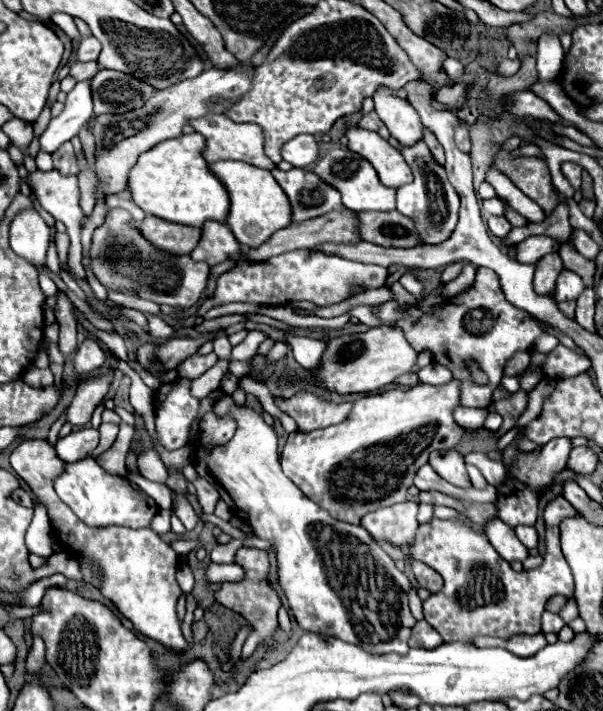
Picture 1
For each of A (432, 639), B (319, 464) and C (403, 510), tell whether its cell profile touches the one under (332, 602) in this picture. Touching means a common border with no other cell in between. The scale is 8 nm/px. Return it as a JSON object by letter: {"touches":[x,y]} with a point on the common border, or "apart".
{"A":{"touches":[410,636]},"B":{"touches":[323,508]},"C":{"touches":[367,531]}}

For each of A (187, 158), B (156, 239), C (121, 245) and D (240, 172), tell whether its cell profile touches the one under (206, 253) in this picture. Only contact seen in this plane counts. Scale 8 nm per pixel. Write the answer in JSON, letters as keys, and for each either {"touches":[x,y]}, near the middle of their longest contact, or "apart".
{"A":{"touches":[212,220]},"B":{"touches":[197,243]},"C":{"touches":[199,261]},"D":{"touches":[233,235]}}

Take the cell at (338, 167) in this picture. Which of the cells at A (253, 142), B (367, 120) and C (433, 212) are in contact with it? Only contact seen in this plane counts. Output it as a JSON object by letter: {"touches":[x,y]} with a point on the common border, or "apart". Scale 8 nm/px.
{"A":"apart","B":"apart","C":{"touches":[396,200]}}

